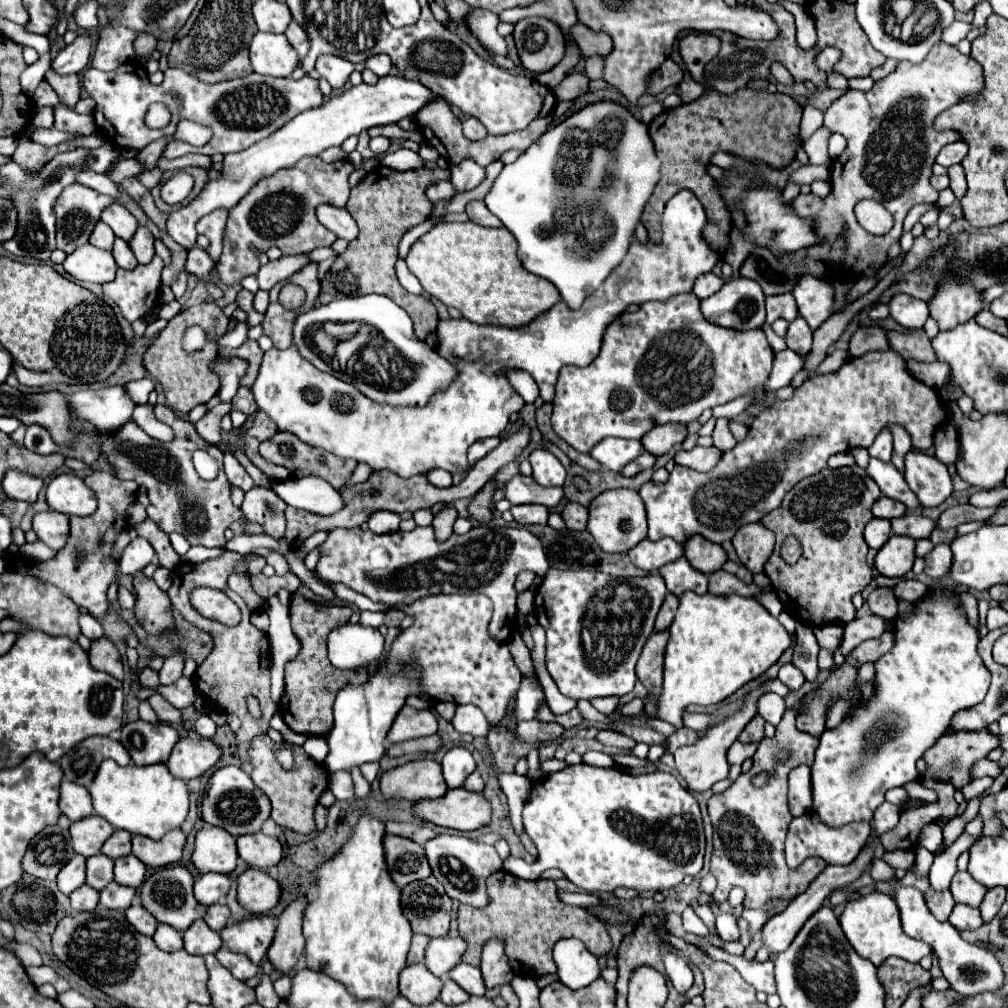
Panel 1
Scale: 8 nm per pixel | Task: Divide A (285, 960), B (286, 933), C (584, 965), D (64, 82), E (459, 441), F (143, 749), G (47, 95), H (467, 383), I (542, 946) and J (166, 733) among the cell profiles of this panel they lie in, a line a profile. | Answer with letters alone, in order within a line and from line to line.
A B
C
D
E H
F J
G
I

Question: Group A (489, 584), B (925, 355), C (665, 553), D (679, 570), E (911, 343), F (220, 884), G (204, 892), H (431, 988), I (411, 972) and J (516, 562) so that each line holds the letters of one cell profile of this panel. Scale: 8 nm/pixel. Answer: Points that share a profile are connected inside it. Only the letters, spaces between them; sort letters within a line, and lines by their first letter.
A J
B E
C
D
F G
H I

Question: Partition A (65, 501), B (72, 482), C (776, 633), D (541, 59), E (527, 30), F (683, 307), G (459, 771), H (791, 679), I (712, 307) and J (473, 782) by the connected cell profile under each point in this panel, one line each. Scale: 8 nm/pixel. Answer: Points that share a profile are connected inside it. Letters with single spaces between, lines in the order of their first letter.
A B
C
D E
F
G
H
I
J

